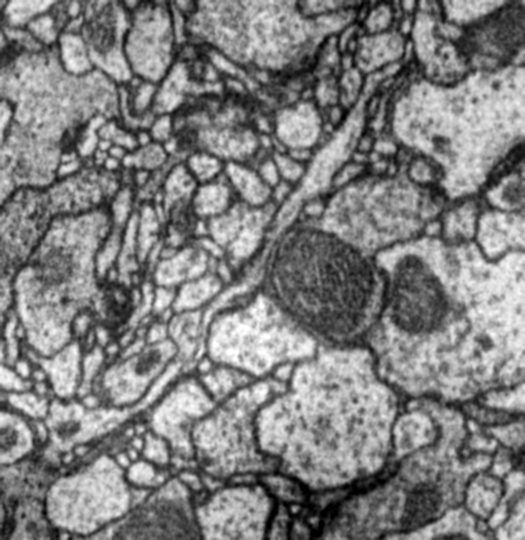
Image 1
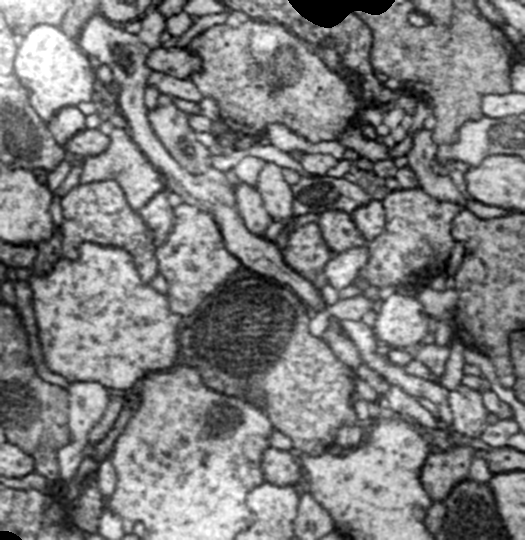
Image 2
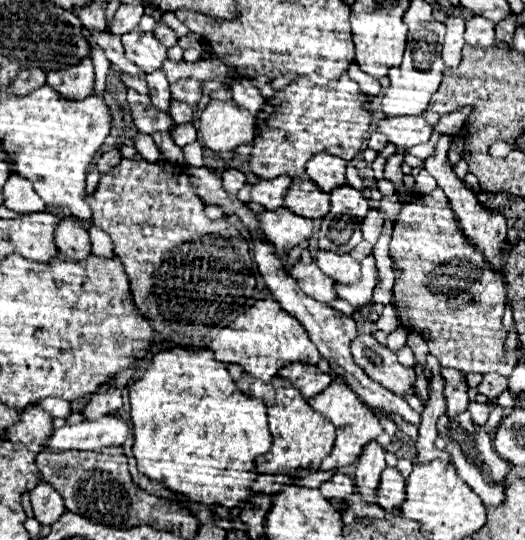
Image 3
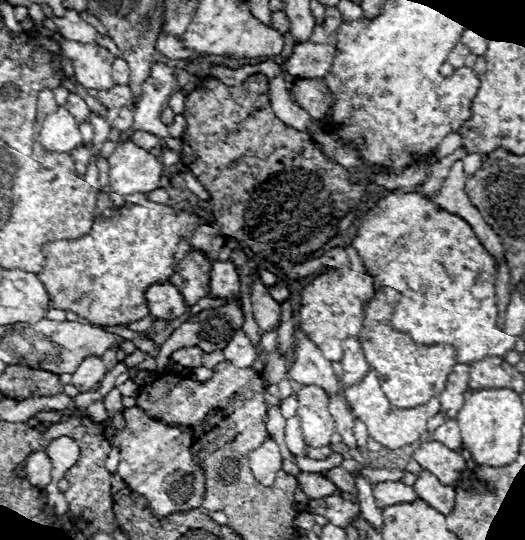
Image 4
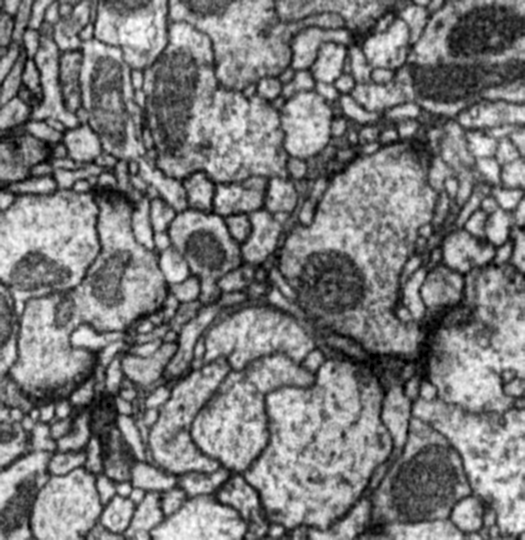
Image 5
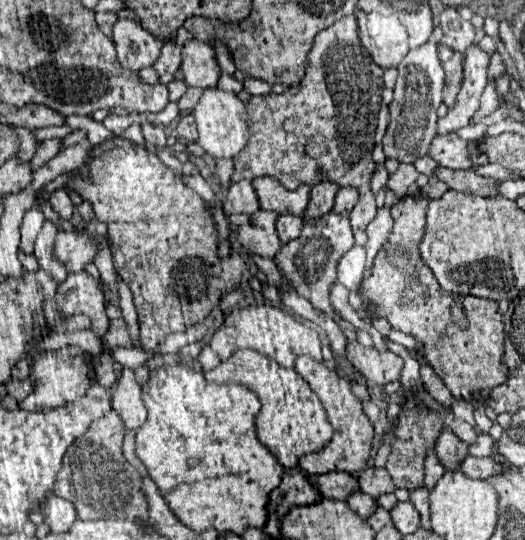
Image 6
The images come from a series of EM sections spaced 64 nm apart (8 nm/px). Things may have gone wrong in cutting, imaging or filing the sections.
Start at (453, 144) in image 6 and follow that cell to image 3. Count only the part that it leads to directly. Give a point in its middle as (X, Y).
(404, 131)

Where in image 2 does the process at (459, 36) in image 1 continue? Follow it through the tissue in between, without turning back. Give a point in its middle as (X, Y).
(479, 472)

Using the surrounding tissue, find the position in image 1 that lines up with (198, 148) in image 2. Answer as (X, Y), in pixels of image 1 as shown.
(148, 348)

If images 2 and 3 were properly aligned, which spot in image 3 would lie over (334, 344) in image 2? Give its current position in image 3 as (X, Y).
(196, 191)

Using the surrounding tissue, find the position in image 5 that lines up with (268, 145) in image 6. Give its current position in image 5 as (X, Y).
(256, 145)

